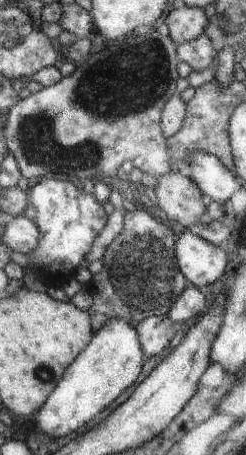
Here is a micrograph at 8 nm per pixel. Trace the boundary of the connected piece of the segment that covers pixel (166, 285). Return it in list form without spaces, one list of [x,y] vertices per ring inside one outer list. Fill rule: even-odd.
[[[146,210],[126,211],[122,232],[110,244],[101,258],[102,270],[91,277],[88,291],[91,293],[93,303],[88,312],[91,316],[92,332],[96,334],[108,320],[119,318],[126,320],[130,326],[136,328],[140,322],[149,316],[166,316],[178,296],[182,294],[188,284],[176,262],[174,244],[177,236],[163,221],[154,217]]]

